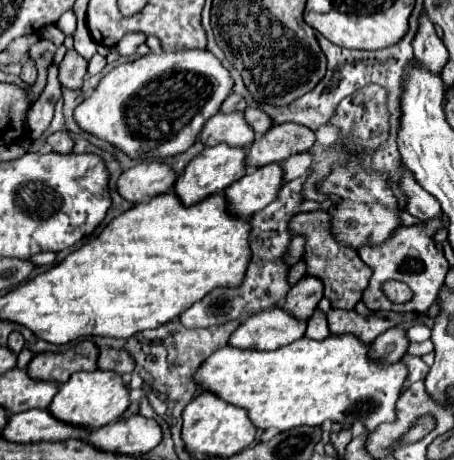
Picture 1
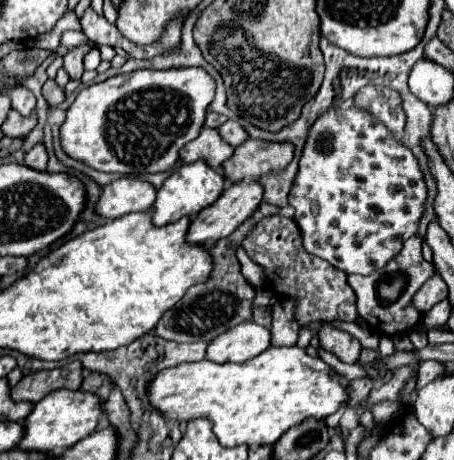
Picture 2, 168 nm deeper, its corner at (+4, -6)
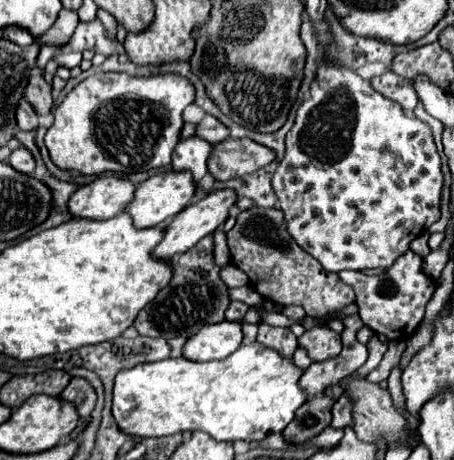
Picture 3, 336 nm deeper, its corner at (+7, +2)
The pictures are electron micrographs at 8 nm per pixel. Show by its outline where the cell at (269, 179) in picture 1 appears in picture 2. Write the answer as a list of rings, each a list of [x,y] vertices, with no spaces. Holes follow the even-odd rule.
[[[248,180],[248,182],[236,182],[226,188],[226,192],[216,200],[216,204],[210,204],[204,208],[204,212],[198,212],[190,226],[188,226],[188,242],[198,244],[198,246],[212,246],[216,240],[226,238],[232,230],[236,230],[246,218],[250,218],[262,202],[262,186],[258,180]]]

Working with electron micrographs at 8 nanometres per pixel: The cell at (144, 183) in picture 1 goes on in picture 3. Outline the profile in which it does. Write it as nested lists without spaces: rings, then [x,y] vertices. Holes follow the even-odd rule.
[[[103,176],[81,186],[69,200],[69,212],[77,218],[107,220],[123,212],[135,196],[135,184],[129,178]]]

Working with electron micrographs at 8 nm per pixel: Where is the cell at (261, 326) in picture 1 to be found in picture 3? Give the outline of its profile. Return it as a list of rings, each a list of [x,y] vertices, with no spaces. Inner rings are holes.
[[[221,322],[221,324],[207,324],[191,336],[185,344],[183,356],[195,362],[207,360],[223,360],[231,352],[235,352],[243,342],[243,328],[241,322]]]

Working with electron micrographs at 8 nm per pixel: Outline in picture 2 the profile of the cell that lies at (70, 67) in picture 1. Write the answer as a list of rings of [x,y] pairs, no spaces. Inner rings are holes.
[[[46,80],[42,86],[42,96],[46,98],[48,106],[58,106],[64,102],[64,90],[60,86],[56,86],[54,80]]]

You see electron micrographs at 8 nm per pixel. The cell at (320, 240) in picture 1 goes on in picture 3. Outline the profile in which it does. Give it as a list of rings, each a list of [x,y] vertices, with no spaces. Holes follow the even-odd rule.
[[[253,206],[245,212],[239,212],[233,230],[227,232],[227,242],[233,264],[249,276],[251,286],[261,296],[281,306],[303,306],[307,316],[321,318],[355,302],[353,288],[341,282],[337,274],[327,272],[311,254],[295,244],[287,232],[283,212],[277,208]]]

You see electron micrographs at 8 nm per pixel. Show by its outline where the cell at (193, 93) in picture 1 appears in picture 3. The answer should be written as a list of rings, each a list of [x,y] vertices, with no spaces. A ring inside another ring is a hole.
[[[99,72],[77,84],[65,100],[57,106],[55,122],[45,134],[45,146],[51,160],[65,170],[79,170],[81,174],[101,172],[143,172],[151,168],[165,168],[171,164],[171,154],[179,142],[183,128],[183,110],[193,104],[195,86],[181,74],[151,74],[131,76],[125,72]]]

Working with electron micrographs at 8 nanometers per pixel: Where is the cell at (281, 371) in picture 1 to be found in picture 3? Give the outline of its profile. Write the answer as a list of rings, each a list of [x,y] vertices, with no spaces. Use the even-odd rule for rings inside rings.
[[[259,342],[241,346],[237,352],[219,362],[193,362],[185,358],[169,358],[159,362],[137,364],[115,378],[113,388],[113,416],[117,426],[131,436],[169,436],[175,432],[207,432],[219,442],[235,440],[265,440],[269,434],[281,432],[291,420],[293,412],[307,402],[307,392],[299,386],[303,370],[295,366],[291,356],[281,356],[277,350]]]

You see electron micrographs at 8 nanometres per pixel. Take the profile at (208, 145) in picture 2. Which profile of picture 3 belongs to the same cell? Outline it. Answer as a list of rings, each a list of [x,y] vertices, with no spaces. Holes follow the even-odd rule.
[[[199,136],[183,138],[173,152],[173,170],[191,170],[193,178],[199,182],[207,174],[207,160],[213,152],[213,144],[201,140]]]

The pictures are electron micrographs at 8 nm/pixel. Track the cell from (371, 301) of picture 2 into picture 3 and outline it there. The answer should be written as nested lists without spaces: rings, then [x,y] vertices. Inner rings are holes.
[[[407,250],[403,256],[399,256],[393,266],[379,276],[345,270],[339,274],[339,278],[355,290],[363,324],[373,332],[387,336],[391,342],[409,340],[415,334],[425,316],[425,306],[435,292],[435,282],[425,276],[421,268],[421,256],[417,256],[413,250]]]

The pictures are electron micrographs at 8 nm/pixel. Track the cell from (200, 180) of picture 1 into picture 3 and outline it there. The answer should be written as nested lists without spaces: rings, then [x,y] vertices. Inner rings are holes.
[[[163,170],[145,182],[141,182],[135,190],[133,204],[129,204],[127,212],[133,218],[133,224],[137,228],[149,228],[149,226],[159,226],[161,222],[169,222],[173,216],[177,216],[183,208],[187,208],[197,192],[197,186],[193,182],[193,174],[187,172],[175,172],[175,170]]]

